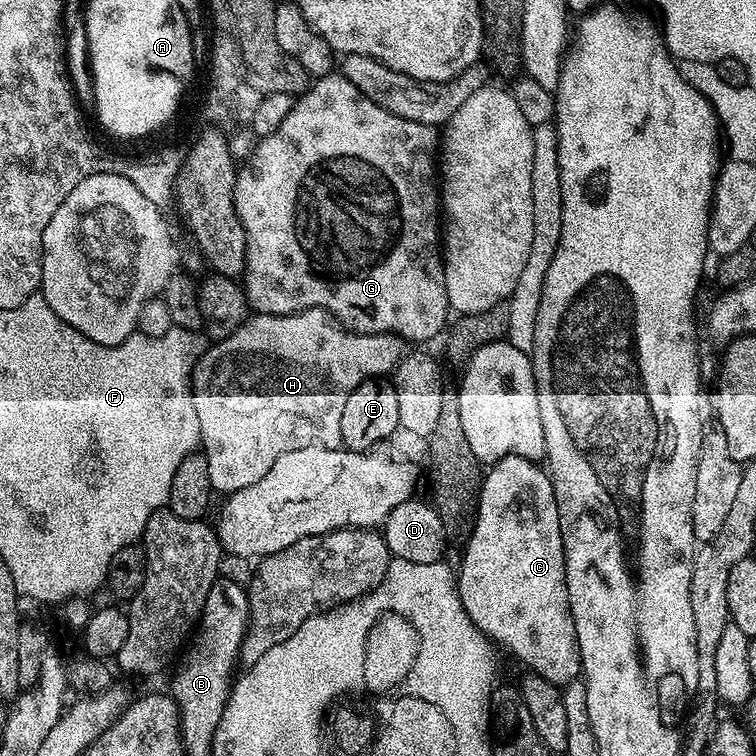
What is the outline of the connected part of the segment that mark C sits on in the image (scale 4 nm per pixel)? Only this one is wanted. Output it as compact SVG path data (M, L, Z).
M513 454L511 456L501 456L495 464L491 465L483 473L480 491L478 493L478 503L474 523L466 537L468 545L464 548L464 557L460 560L460 573L457 571L454 576L454 586L462 598L462 606L466 614L470 614L470 622L474 622L476 629L482 633L490 634L491 639L497 645L505 644L518 659L525 665L525 669L537 672L542 678L546 678L550 683L557 686L565 686L572 679L581 675L580 647L576 641L576 631L574 630L574 618L570 610L568 601L568 587L566 586L566 566L564 565L564 543L562 542L562 530L560 529L560 515L558 506L554 498L552 489L552 477L548 475L543 467L535 464L535 459L524 454Z

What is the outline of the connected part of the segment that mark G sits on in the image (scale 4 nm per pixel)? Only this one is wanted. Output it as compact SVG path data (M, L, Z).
M341 74L321 76L293 103L290 114L282 118L282 126L274 134L261 136L255 141L256 149L245 168L236 174L234 206L244 227L248 243L248 258L242 273L242 287L248 294L249 305L257 313L287 315L305 308L323 308L353 329L361 332L396 333L405 341L432 340L445 331L450 320L444 257L442 255L442 201L438 191L438 132L422 122L399 117L360 93Z

